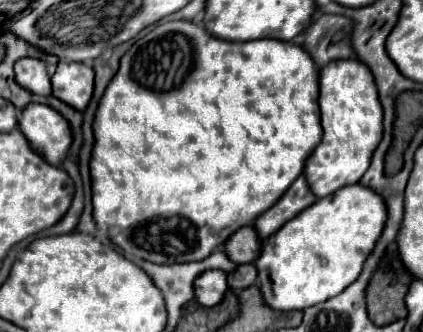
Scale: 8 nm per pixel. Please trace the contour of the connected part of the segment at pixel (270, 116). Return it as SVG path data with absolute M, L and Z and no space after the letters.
M190 21L162 23L144 37L140 37L120 59L120 67L108 83L94 117L94 147L90 157L90 181L92 181L92 217L94 223L108 233L124 253L136 255L156 265L174 265L202 261L214 249L218 249L236 229L252 225L252 221L274 205L296 177L302 175L304 161L322 139L320 111L318 111L318 73L312 67L312 59L304 55L304 49L290 41L258 39L246 43L220 41L212 37L202 25Z

